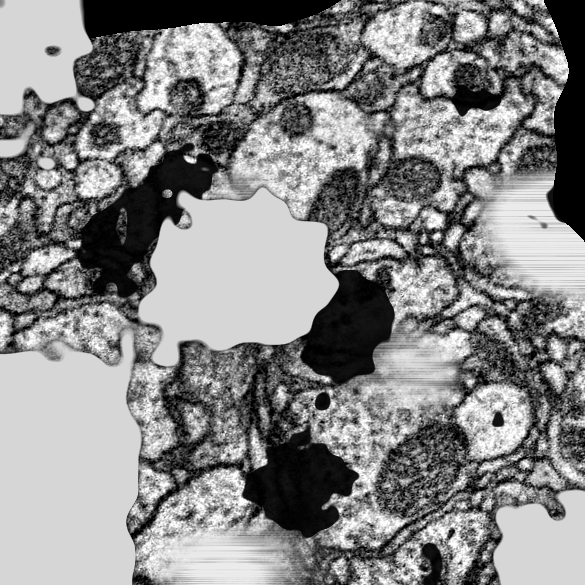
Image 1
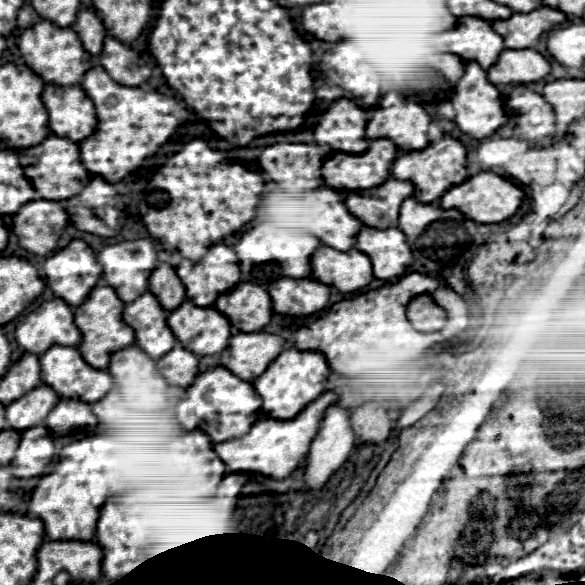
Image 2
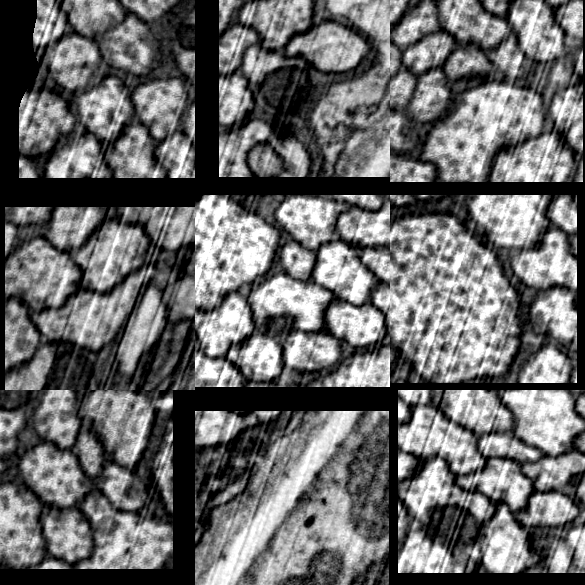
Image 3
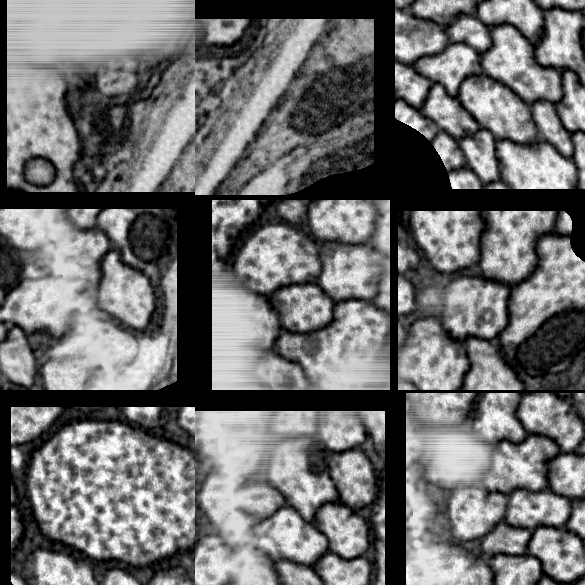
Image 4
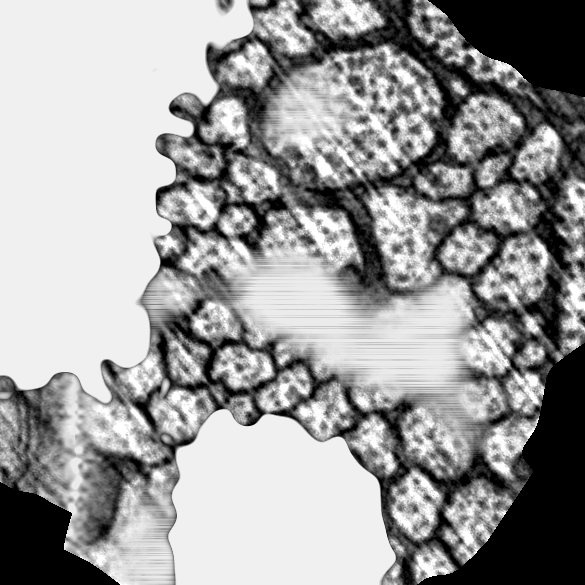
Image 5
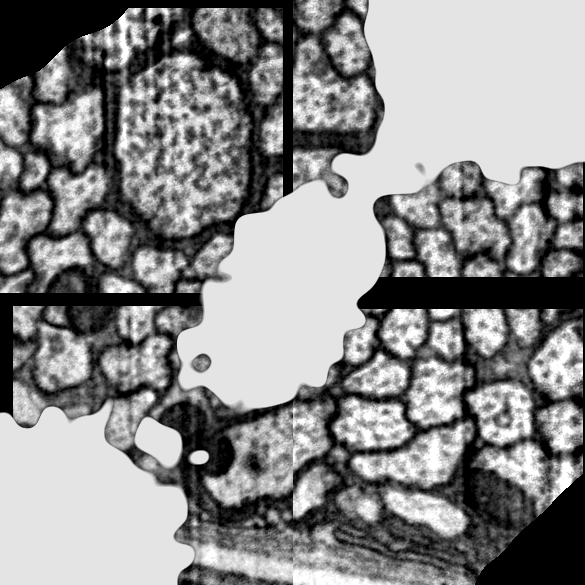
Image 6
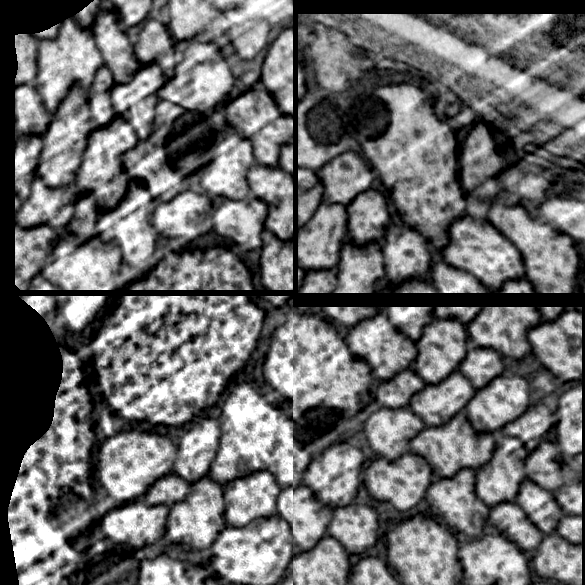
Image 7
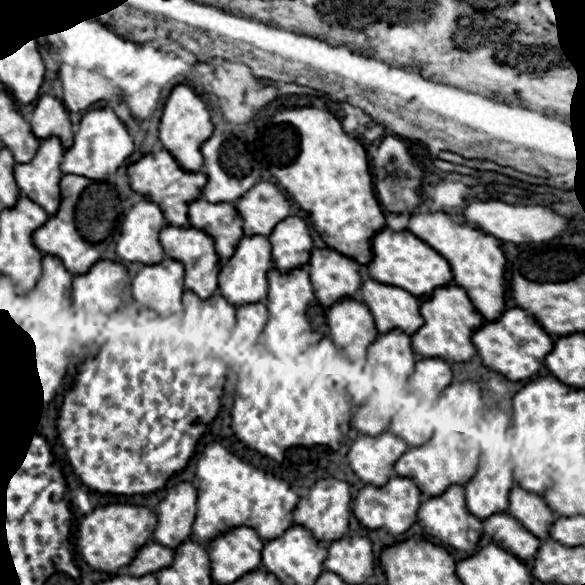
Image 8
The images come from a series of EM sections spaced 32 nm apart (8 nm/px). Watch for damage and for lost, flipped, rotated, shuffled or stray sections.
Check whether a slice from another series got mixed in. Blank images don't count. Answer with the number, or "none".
1

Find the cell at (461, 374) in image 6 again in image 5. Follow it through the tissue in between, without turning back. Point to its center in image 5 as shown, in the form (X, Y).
(179, 414)

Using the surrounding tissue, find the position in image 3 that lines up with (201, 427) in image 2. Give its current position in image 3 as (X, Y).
(17, 297)

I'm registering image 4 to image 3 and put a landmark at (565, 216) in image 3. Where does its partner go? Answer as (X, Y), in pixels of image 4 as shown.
(467, 27)

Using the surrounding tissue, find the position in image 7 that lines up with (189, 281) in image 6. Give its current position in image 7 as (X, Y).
(273, 233)

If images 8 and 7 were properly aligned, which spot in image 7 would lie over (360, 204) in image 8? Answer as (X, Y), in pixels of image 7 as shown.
(442, 185)

